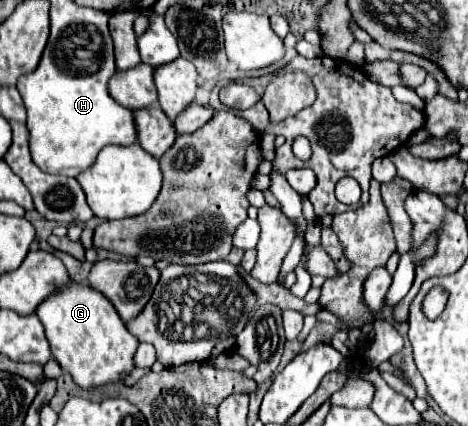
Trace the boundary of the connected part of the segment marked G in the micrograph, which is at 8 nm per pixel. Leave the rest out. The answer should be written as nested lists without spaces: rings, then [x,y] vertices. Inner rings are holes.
[[[70,282],[70,288],[62,288],[62,292],[48,296],[36,308],[36,316],[44,324],[52,356],[58,360],[62,370],[72,374],[78,386],[90,388],[120,382],[134,368],[132,358],[138,348],[138,340],[128,332],[118,312],[98,290]]]

